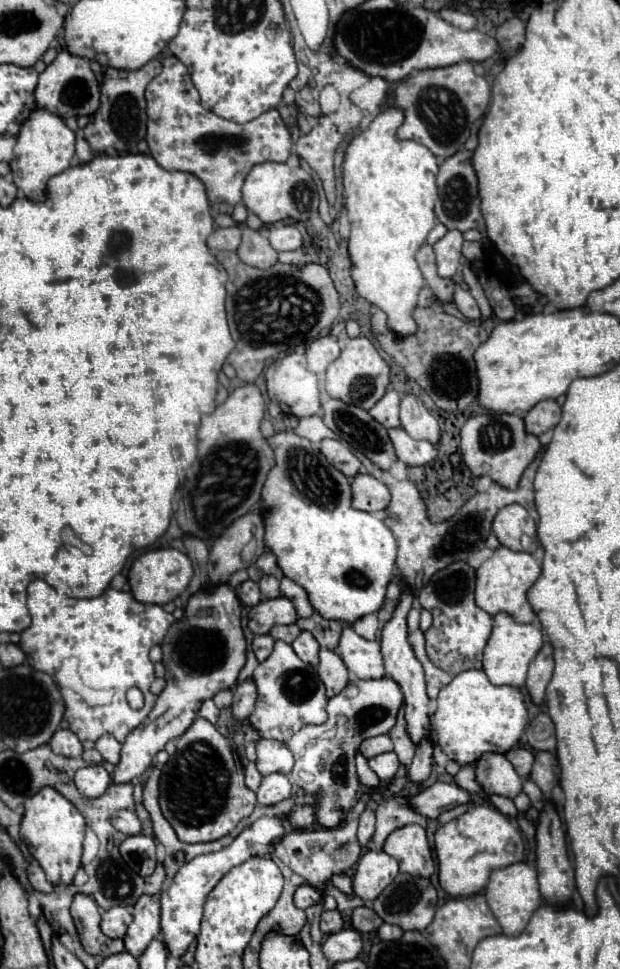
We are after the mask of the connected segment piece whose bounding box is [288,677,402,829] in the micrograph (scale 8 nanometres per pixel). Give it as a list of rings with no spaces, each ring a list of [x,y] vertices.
[[[388,677],[358,681],[354,685],[358,691],[354,697],[340,693],[328,701],[326,723],[304,725],[304,729],[300,729],[288,741],[288,747],[296,759],[290,779],[292,783],[300,785],[304,793],[316,797],[316,821],[320,821],[320,825],[326,829],[340,827],[358,801],[360,781],[356,775],[354,757],[360,743],[368,737],[388,733],[394,727],[396,713],[402,705],[400,687]]]

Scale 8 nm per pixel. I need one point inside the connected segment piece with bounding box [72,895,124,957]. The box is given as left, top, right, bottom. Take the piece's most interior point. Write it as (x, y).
(86, 914)

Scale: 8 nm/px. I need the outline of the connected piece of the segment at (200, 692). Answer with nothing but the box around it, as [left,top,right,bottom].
[112,585,246,783]

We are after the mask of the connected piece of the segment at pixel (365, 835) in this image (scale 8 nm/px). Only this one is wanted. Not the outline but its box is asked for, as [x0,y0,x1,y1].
[358,807,376,847]

